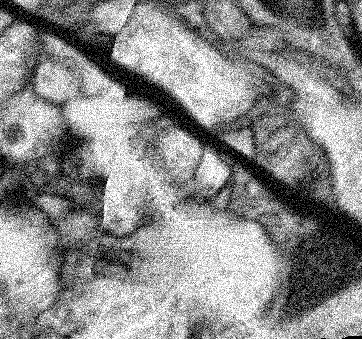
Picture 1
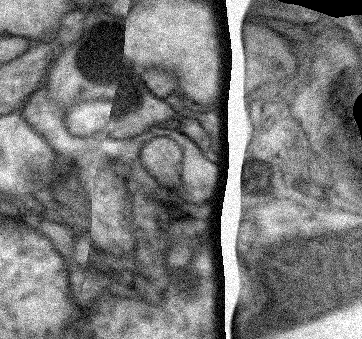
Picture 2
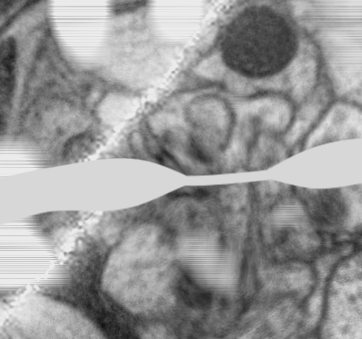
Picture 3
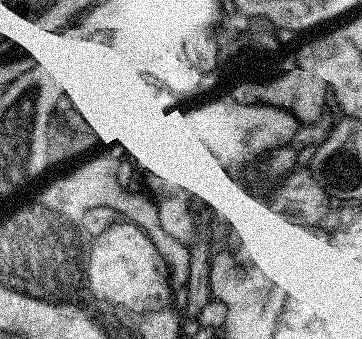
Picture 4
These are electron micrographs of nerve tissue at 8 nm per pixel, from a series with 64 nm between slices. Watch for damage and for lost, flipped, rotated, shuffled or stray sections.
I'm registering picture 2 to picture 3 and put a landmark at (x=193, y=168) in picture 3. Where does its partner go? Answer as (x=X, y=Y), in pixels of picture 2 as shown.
(x=188, y=202)

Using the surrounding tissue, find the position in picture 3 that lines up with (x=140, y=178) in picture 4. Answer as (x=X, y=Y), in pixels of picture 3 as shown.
(x=157, y=146)

